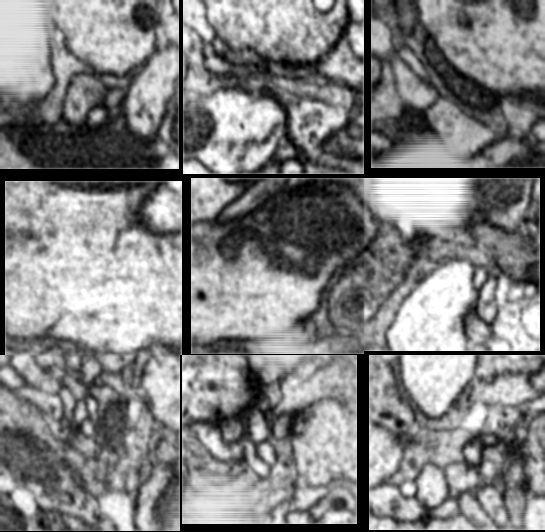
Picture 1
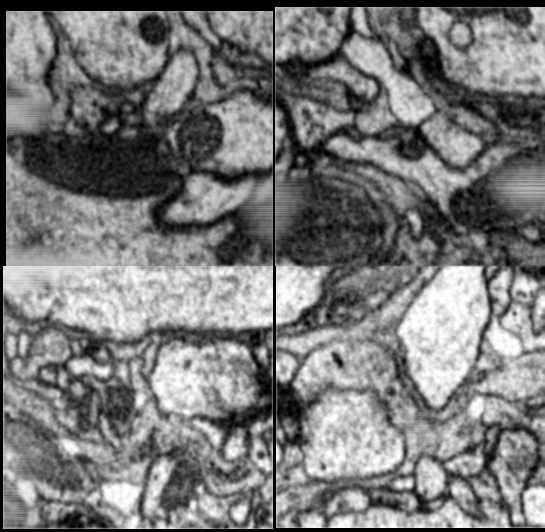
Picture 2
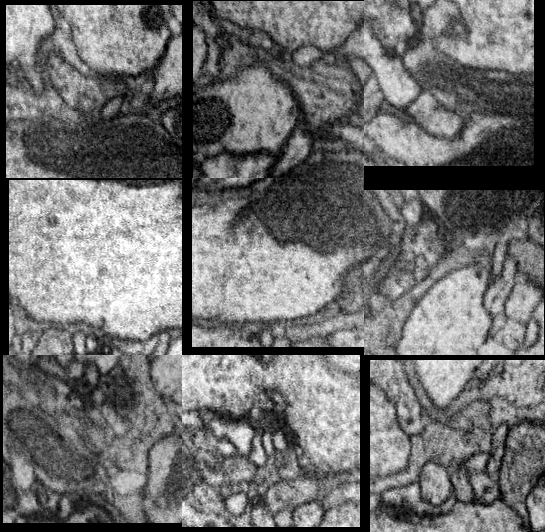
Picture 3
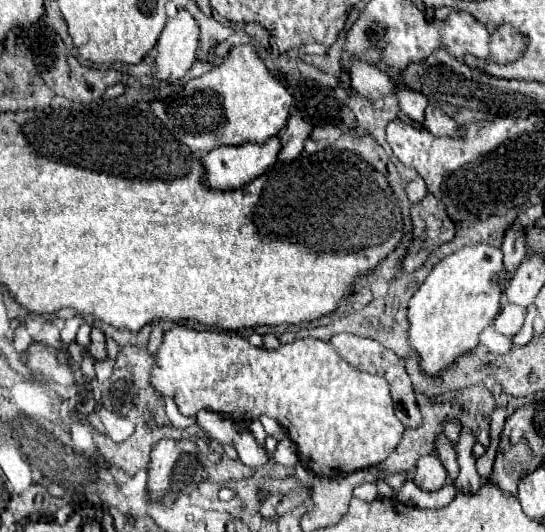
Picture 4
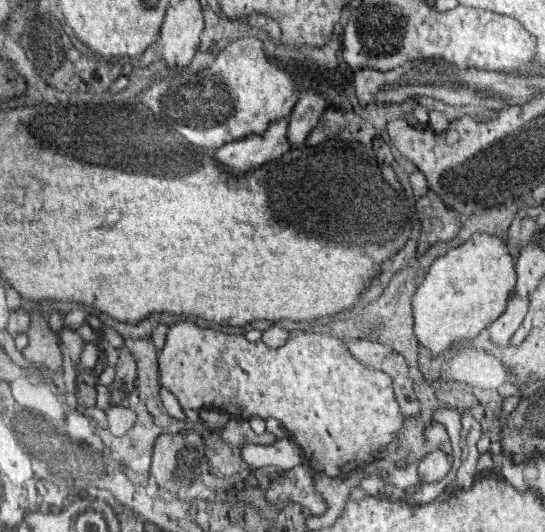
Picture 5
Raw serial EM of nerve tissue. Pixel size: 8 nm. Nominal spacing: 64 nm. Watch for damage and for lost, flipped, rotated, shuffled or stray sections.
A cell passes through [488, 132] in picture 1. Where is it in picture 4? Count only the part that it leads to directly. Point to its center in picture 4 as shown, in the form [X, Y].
[438, 123]

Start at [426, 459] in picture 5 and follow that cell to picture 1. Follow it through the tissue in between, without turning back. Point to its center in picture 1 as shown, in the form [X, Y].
[432, 487]

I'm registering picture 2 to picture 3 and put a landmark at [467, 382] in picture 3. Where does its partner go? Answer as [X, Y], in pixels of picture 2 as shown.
[463, 373]

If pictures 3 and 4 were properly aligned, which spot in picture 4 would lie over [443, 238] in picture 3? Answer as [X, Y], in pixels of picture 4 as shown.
[445, 225]

